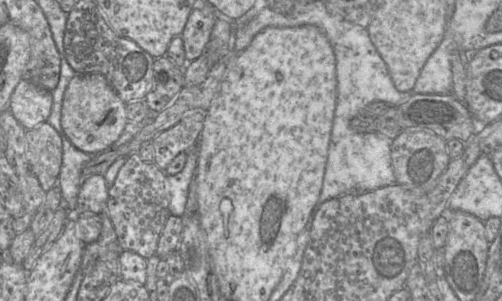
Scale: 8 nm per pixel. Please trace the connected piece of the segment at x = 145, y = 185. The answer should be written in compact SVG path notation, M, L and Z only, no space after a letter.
M139 153L123 157L127 159L113 186L109 188L106 212L112 221L121 248L149 259L156 254L159 237L172 215L169 210L167 174L155 162L144 162Z

